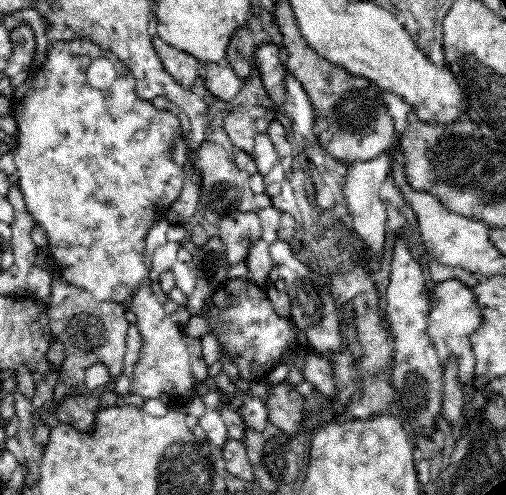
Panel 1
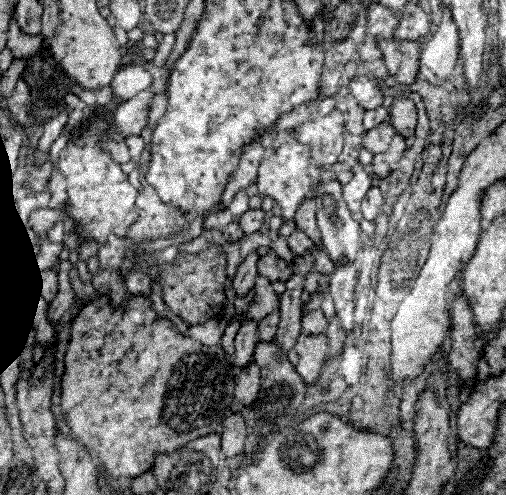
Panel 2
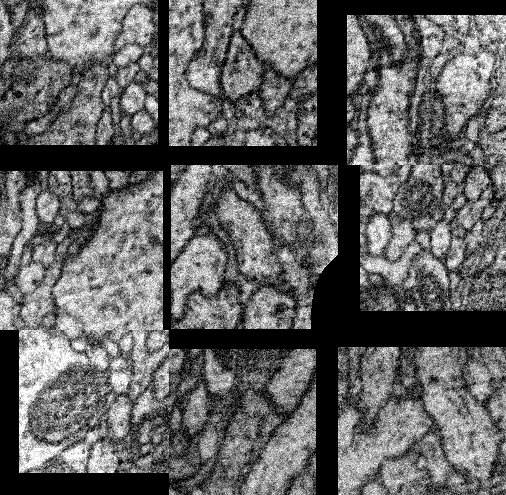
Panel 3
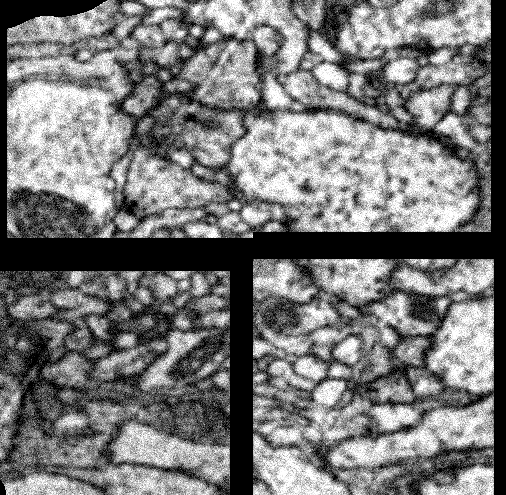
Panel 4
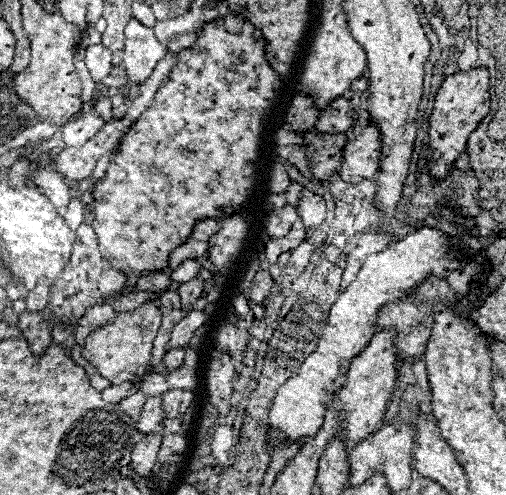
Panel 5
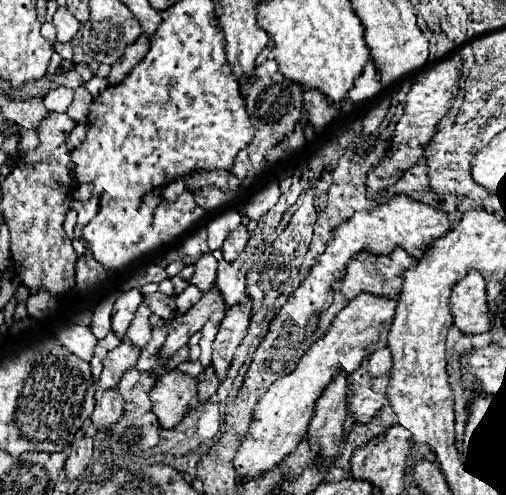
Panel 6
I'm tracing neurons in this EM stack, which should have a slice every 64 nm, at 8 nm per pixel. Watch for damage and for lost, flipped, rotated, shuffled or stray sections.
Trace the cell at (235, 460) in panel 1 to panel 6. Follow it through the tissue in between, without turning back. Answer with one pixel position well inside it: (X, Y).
(110, 405)

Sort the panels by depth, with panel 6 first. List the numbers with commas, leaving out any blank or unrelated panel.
6, 2, 5, 4, 3, 1

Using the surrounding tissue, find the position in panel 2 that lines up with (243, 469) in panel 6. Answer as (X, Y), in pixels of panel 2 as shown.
(391, 395)

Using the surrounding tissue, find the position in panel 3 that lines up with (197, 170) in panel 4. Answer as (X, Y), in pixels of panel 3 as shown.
(65, 94)

